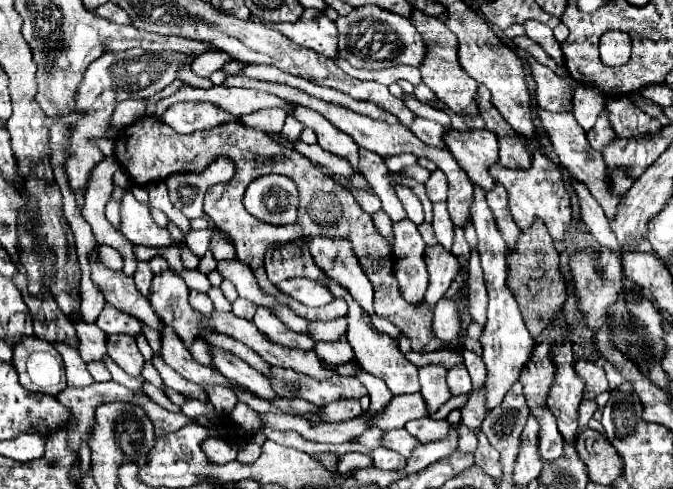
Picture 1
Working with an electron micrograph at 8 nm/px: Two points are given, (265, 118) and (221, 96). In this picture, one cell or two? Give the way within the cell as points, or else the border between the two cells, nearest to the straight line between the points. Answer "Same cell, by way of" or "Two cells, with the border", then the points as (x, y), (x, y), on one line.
Two cells, with the border (239, 117), (253, 113), (254, 111), (259, 111), (260, 109), (267, 108), (280, 108), (281, 110), (284, 110), (287, 113), (287, 116)

